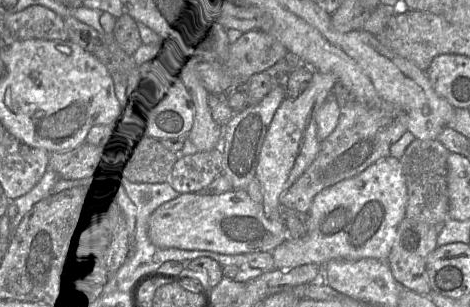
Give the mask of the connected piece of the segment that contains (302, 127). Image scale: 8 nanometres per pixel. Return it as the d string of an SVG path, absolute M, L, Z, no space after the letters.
M314 71L306 89L296 98L285 97L274 113L266 132L258 158L256 179L263 195L263 207L267 217L283 220L282 195L314 161L320 150L315 115L329 95L333 95L336 77L331 73Z

